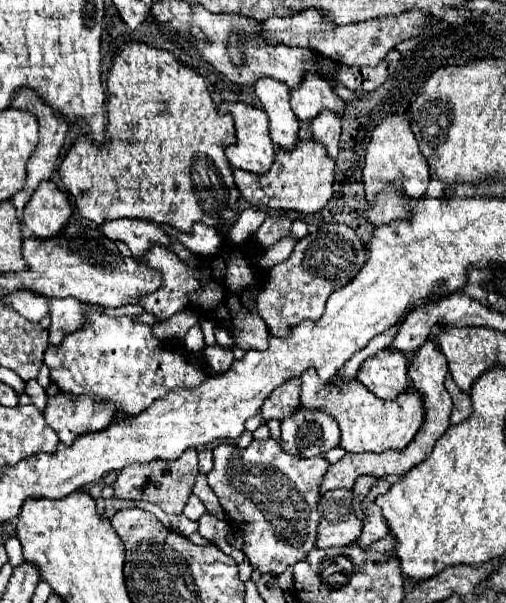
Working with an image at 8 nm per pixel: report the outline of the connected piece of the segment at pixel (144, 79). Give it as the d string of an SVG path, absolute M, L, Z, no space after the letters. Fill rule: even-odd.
M130 40L130 42L120 44L118 50L116 50L116 54L112 56L112 68L110 68L106 86L109 94L106 114L106 142L98 144L98 142L92 142L92 138L86 138L86 134L80 136L72 144L72 148L68 150L68 154L64 156L64 160L60 164L60 170L58 170L64 186L74 196L74 204L76 204L80 216L86 218L86 220L92 220L96 224L102 224L102 222L112 220L112 218L142 218L142 220L154 220L158 224L170 224L170 226L174 226L174 228L178 228L182 232L190 232L190 228L192 228L194 222L202 222L206 226L234 224L236 222L234 208L238 206L240 192L238 192L238 188L234 184L232 168L230 168L230 164L228 164L228 160L224 156L224 148L228 144L234 144L236 142L236 138L234 138L234 122L232 122L232 116L230 114L224 114L224 116L218 114L216 104L210 98L210 92L206 88L204 78L194 68L182 64L172 52L162 50L162 48L152 48L152 46L148 46L144 42L138 42L138 40ZM198 156L200 156L200 168L192 168L192 164L194 164L194 160Z

